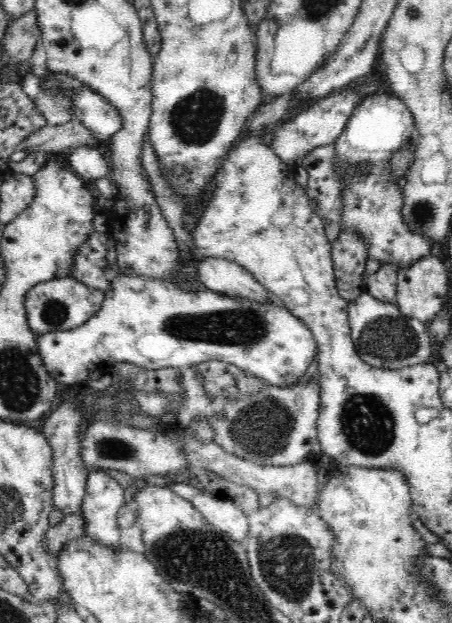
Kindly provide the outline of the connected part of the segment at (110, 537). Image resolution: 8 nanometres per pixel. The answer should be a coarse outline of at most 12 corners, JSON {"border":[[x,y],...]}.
{"border":[[88,472],[83,536],[120,550],[125,489]]}

